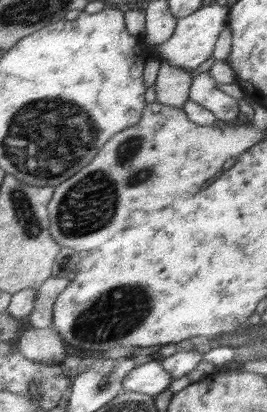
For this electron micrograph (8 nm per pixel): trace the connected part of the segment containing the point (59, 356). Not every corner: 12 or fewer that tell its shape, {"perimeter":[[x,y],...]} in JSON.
{"perimeter":[[23,328],[16,350],[42,364],[62,363],[56,328]]}

